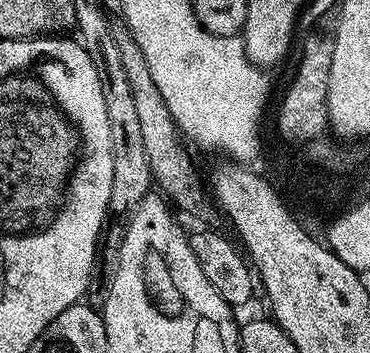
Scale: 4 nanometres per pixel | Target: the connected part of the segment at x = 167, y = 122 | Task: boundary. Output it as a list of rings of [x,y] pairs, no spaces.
[[[121,26],[116,29],[119,54],[122,55],[123,70],[127,70],[127,80],[131,83],[132,97],[135,99],[135,110],[139,117],[139,130],[142,131],[143,146],[148,156],[149,169],[154,174],[158,189],[179,209],[196,212],[203,202],[203,190],[199,176],[186,150],[179,146],[179,130],[159,94],[158,87],[151,78],[150,68],[139,44],[133,40],[129,29]]]

